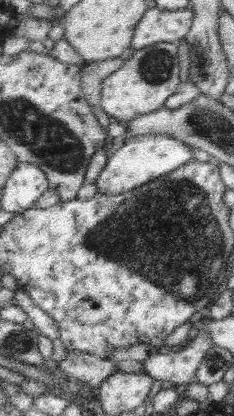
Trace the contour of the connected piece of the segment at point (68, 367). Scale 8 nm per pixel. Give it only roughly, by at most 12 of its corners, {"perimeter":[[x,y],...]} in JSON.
{"perimeter":[[68,351],[59,371],[88,382],[95,392],[118,362]]}

